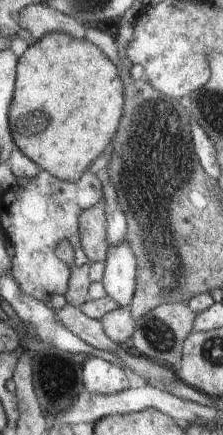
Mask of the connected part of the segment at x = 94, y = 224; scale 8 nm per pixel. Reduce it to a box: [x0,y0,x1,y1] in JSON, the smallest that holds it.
[81,200,109,261]

